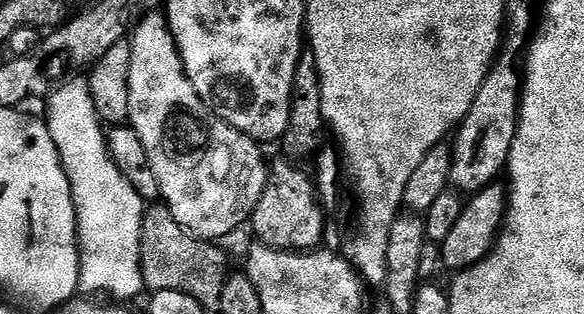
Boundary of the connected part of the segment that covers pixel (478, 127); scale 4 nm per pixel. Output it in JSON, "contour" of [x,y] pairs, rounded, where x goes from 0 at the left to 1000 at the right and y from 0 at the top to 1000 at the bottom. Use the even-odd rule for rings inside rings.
{"contour":[[[861,188],[848,197],[836,248],[815,306],[815,325],[801,369],[779,414],[781,462],[774,484],[774,573],[789,618],[824,615],[834,589],[844,586],[849,564],[865,548],[870,497],[884,452],[884,420],[890,401],[890,328],[894,318],[894,232]]]}

